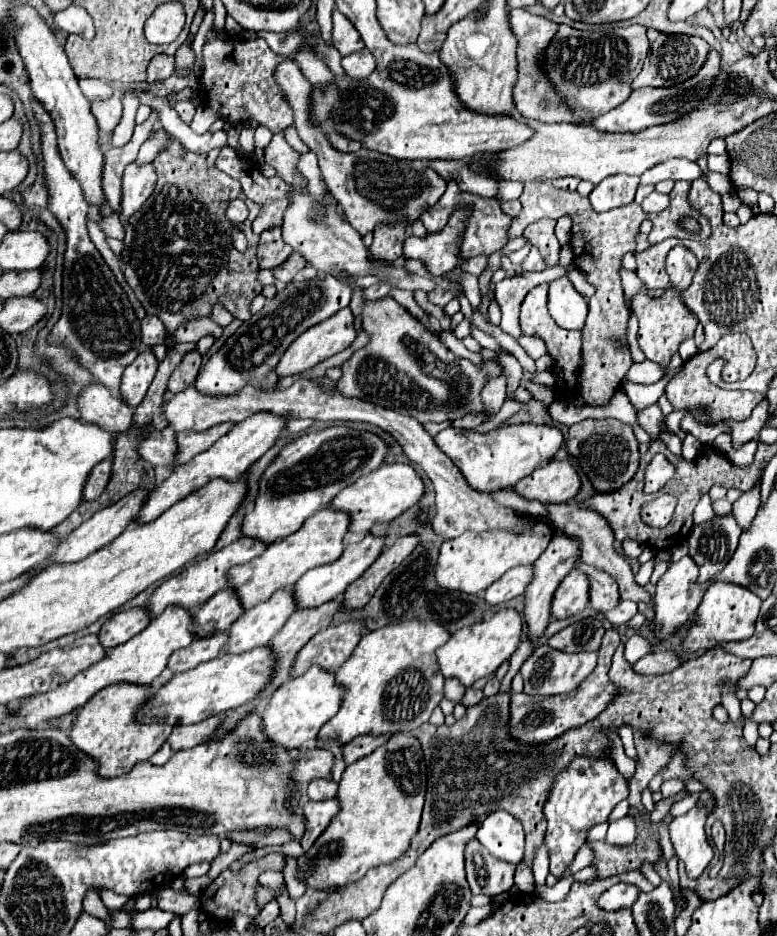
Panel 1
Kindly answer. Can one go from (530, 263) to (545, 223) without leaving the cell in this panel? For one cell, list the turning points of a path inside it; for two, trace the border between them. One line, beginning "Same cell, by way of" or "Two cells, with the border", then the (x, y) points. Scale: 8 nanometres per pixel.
Two cells, with the border (531, 247), (537, 247), (537, 249), (540, 251), (540, 254), (542, 254), (542, 258), (544, 258), (546, 264), (549, 267)

